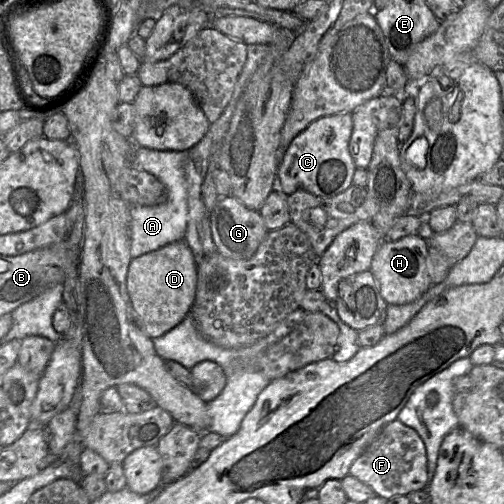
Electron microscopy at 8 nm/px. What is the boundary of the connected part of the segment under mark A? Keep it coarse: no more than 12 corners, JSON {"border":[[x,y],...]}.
{"border":[[134,145],[166,202],[131,205],[130,255],[184,240],[188,151]]}

